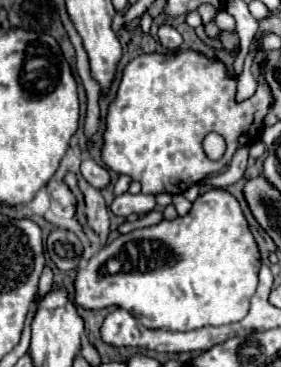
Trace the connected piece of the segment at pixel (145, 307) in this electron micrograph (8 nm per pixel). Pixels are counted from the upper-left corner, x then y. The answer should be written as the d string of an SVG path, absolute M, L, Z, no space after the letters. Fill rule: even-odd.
M210 189L200 195L186 217L160 221L158 225L120 235L94 255L74 281L74 301L84 309L120 307L132 313L148 329L194 331L206 325L230 325L246 317L250 297L256 291L260 271L260 251L248 229L238 201L224 189ZM212 253L212 261L196 255Z

